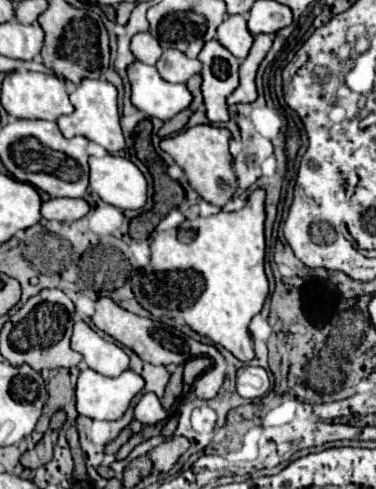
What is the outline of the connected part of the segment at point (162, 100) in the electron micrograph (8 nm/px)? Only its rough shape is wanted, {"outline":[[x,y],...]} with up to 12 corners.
{"outline":[[128,67],[132,105],[168,121],[192,101],[186,85],[166,83],[158,69]]}

